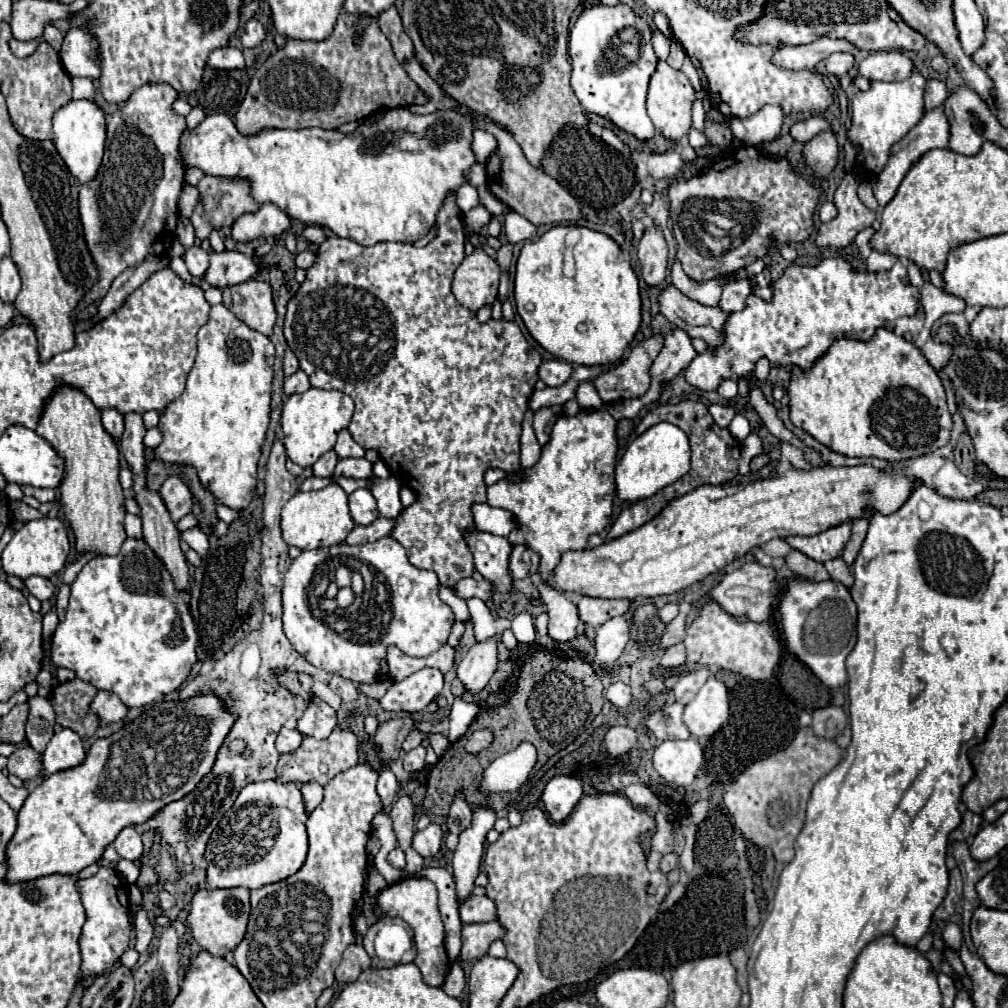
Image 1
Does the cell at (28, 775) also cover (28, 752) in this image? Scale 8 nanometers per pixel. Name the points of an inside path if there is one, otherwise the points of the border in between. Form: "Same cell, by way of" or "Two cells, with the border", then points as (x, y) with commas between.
Same cell, by way of (27, 764)

